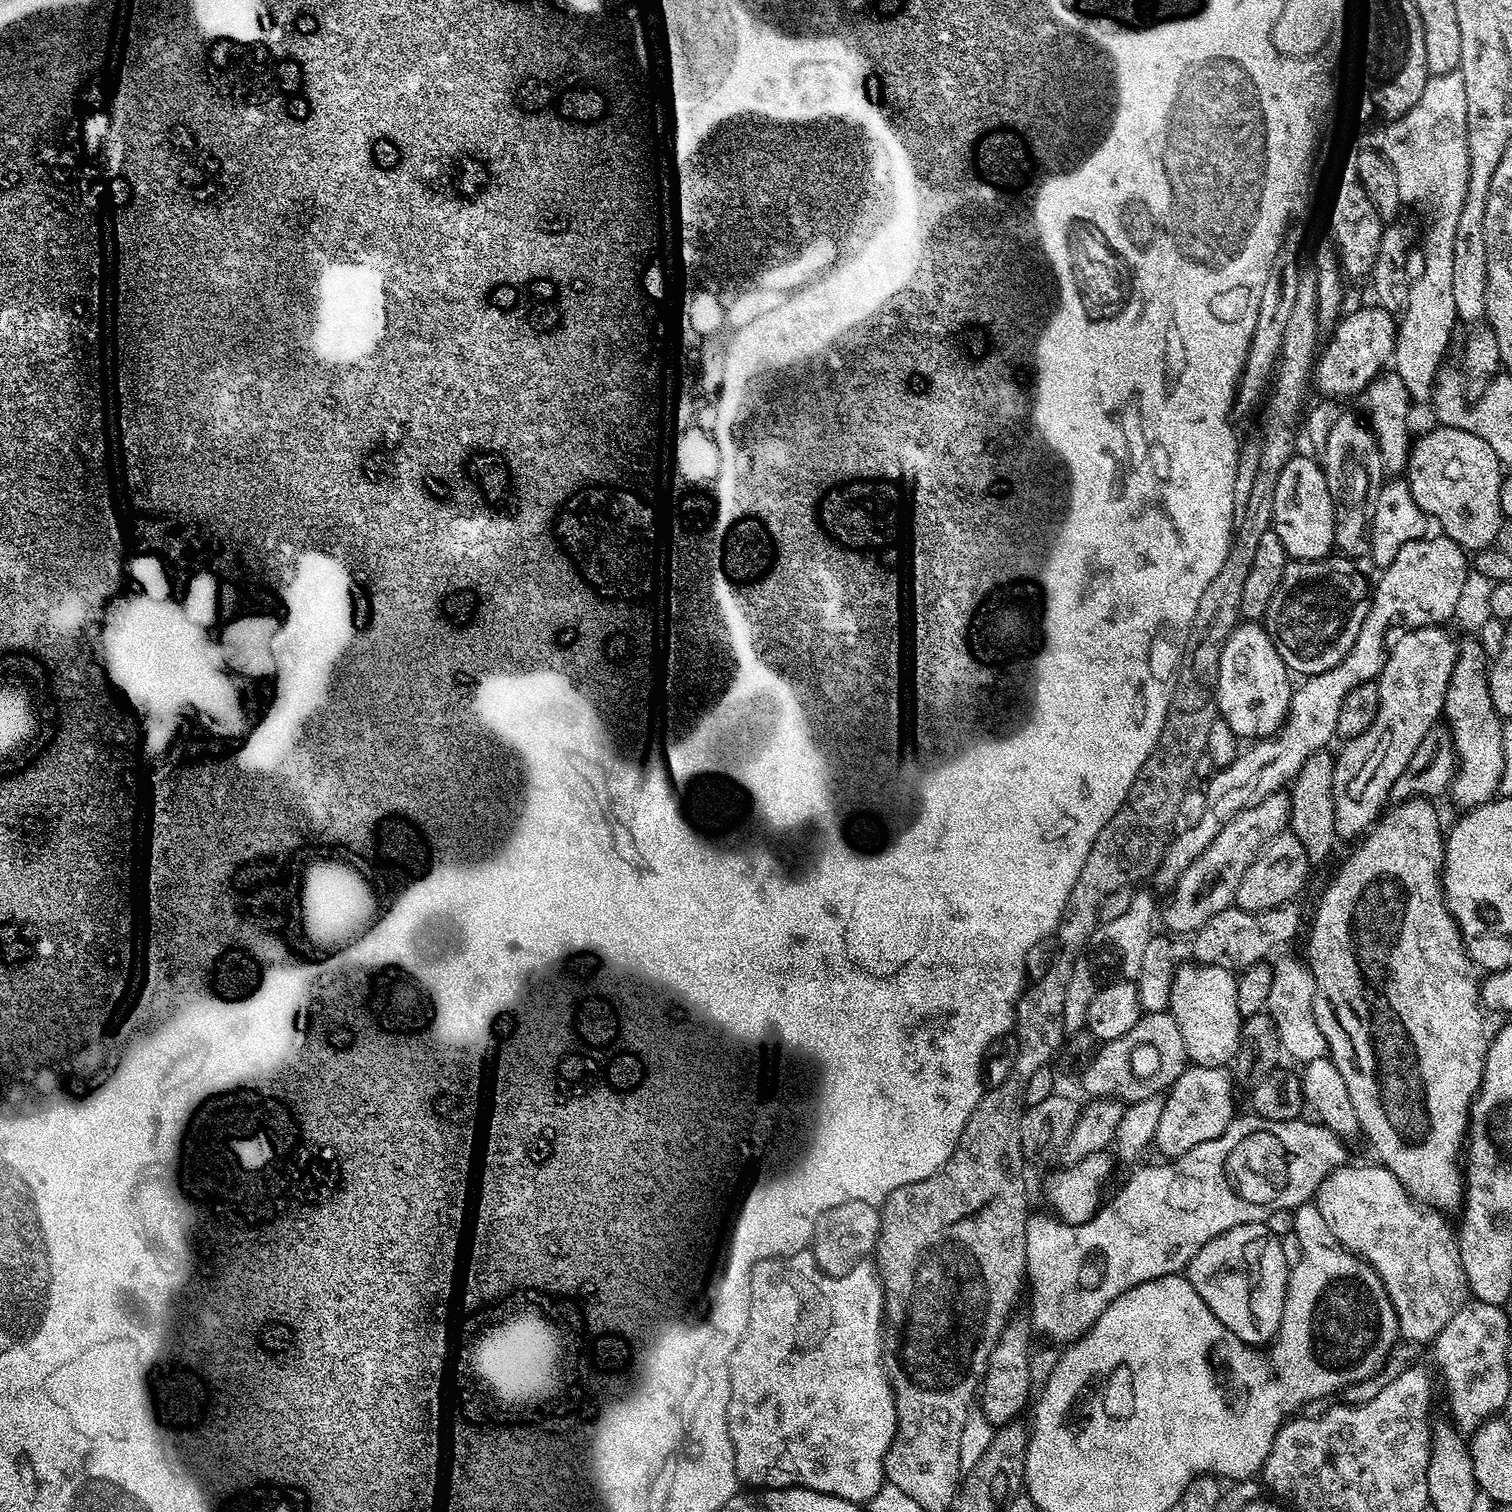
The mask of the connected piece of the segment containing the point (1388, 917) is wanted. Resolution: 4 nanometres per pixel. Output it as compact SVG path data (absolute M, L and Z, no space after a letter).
M1417 798L1392 806L1396 808L1389 807L1357 843L1361 844L1349 854L1348 861L1337 870L1332 885L1320 896L1320 905L1317 906L1316 917L1312 920L1312 933L1308 936L1306 963L1312 969L1316 983L1314 1018L1318 1022L1318 1030L1322 1030L1322 1038L1326 1038L1328 1043L1328 1056L1332 1065L1338 1070L1338 1074L1342 1074L1346 1090L1350 1090L1350 1102L1354 1102L1354 1111L1358 1113L1363 1139L1372 1143L1377 1156L1375 1159L1396 1175L1398 1182L1402 1182L1413 1200L1448 1214L1451 1208L1459 1209L1464 1203L1464 1178L1458 1161L1462 1156L1462 1141L1468 1131L1468 1109L1472 1107L1472 1099L1484 1079L1484 1059L1490 1040L1487 1035L1484 1037L1485 1013L1480 1002L1478 976L1476 980L1477 973L1468 951L1464 949L1460 928L1450 914L1448 903L1444 901L1442 869L1446 836L1442 828L1440 832L1440 816L1432 804L1435 803L1431 799Z

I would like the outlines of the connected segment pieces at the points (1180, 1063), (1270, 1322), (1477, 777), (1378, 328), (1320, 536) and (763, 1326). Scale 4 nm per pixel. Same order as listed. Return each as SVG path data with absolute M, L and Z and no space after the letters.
M1171 1011L1144 1012L1134 1030L1097 1047L1095 1056L1082 1072L1085 1097L1137 1104L1139 1100L1160 1096L1171 1088L1189 1064L1186 1042L1182 1042L1182 1034Z
M1267 1223L1234 1226L1234 1230L1226 1230L1226 1234L1218 1234L1188 1264L1186 1275L1190 1286L1198 1290L1198 1298L1210 1306L1214 1318L1233 1332L1238 1339L1249 1346L1264 1346L1275 1337L1282 1322L1282 1306L1286 1298L1288 1273L1290 1271L1290 1256L1284 1253L1281 1237L1275 1236L1268 1229Z
M1468 638L1459 645L1456 653L1456 665L1446 690L1443 719L1452 733L1452 744L1456 747L1456 776L1452 780L1450 797L1460 810L1477 808L1497 799L1504 769L1504 720L1494 710L1490 702L1490 671L1486 651L1481 641Z
M1370 304L1358 308L1347 314L1335 325L1337 326L1332 338L1321 349L1314 366L1314 382L1319 390L1334 398L1346 398L1358 392L1363 393L1376 377L1385 369L1383 368L1393 359L1396 346L1396 329L1398 327L1395 315L1377 304Z
M1297 454L1282 466L1274 486L1272 527L1281 539L1285 554L1292 560L1325 560L1336 548L1336 515L1334 502L1319 463Z
M811 1251L795 1252L792 1256L781 1256L775 1260L764 1260L757 1264L752 1272L752 1301L750 1302L750 1318L748 1319L748 1329L744 1331L744 1337L738 1342L738 1346L732 1351L732 1357L728 1363L730 1370L730 1402L728 1403L728 1429L730 1438L734 1446L734 1462L736 1463L736 1479L741 1485L752 1484L753 1489L767 1490L769 1488L809 1488L822 1494L837 1496L843 1500L853 1502L867 1502L878 1494L878 1490L886 1483L884 1475L884 1459L890 1450L892 1440L896 1437L896 1394L892 1390L892 1381L888 1378L886 1359L884 1360L884 1328L886 1329L886 1313L884 1310L884 1286L878 1275L877 1269L871 1263L861 1262L852 1271L841 1276L831 1276L826 1274L818 1266L815 1255Z

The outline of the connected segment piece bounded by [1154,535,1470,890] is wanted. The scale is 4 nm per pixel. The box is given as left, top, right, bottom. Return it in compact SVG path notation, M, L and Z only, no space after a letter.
M1445 535L1406 542L1402 546L1394 562L1379 573L1380 581L1374 584L1362 630L1358 630L1358 638L1354 638L1354 646L1350 646L1346 658L1342 658L1338 666L1322 670L1322 674L1307 677L1304 685L1293 691L1288 717L1275 734L1257 739L1253 743L1256 745L1245 752L1243 749L1230 766L1213 771L1212 781L1206 785L1206 814L1202 814L1202 822L1190 826L1190 830L1173 835L1164 860L1156 870L1154 883L1158 887L1165 890L1175 888L1186 866L1190 866L1190 862L1194 862L1194 858L1218 838L1218 830L1222 830L1226 822L1242 810L1258 806L1271 792L1281 791L1295 780L1298 770L1302 770L1302 762L1306 762L1310 754L1329 747L1328 743L1336 736L1338 709L1342 707L1346 694L1350 694L1354 686L1376 680L1383 670L1388 657L1386 641L1391 624L1404 624L1400 626L1405 629L1431 628L1447 625L1447 620L1455 617L1455 606L1470 571L1468 559L1469 553Z

